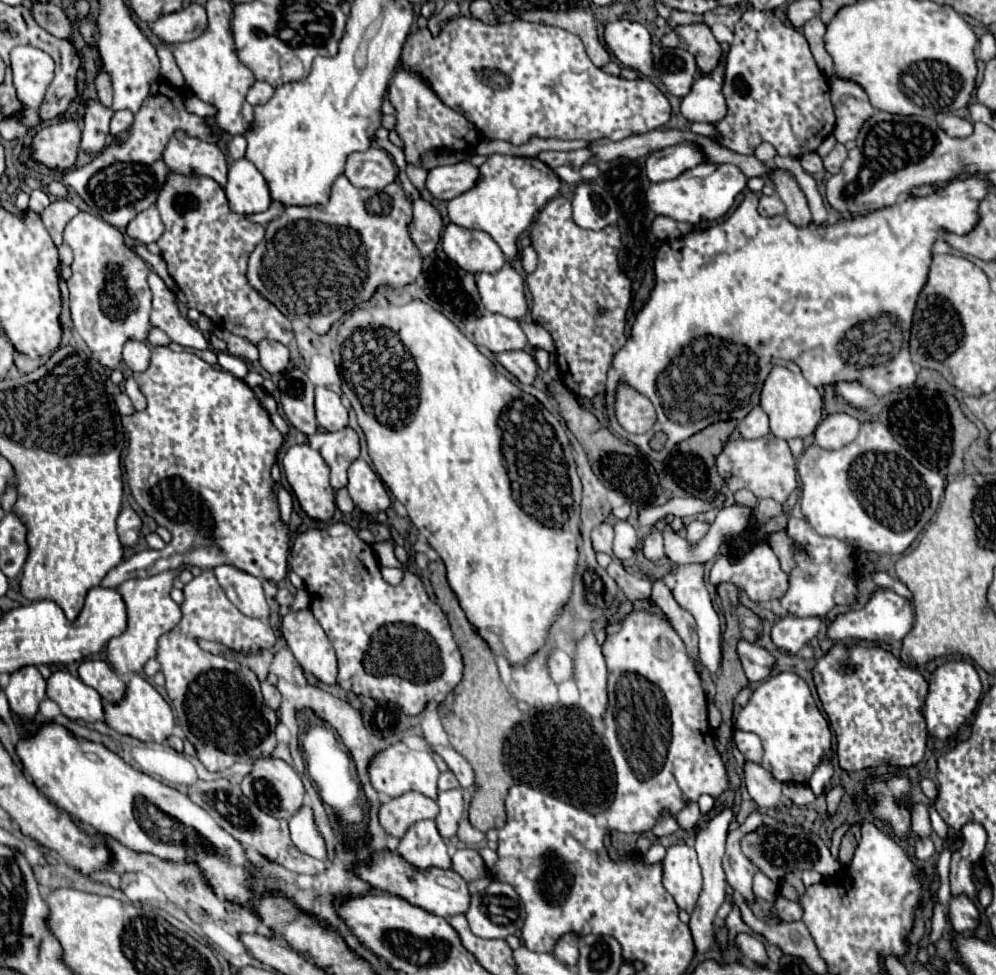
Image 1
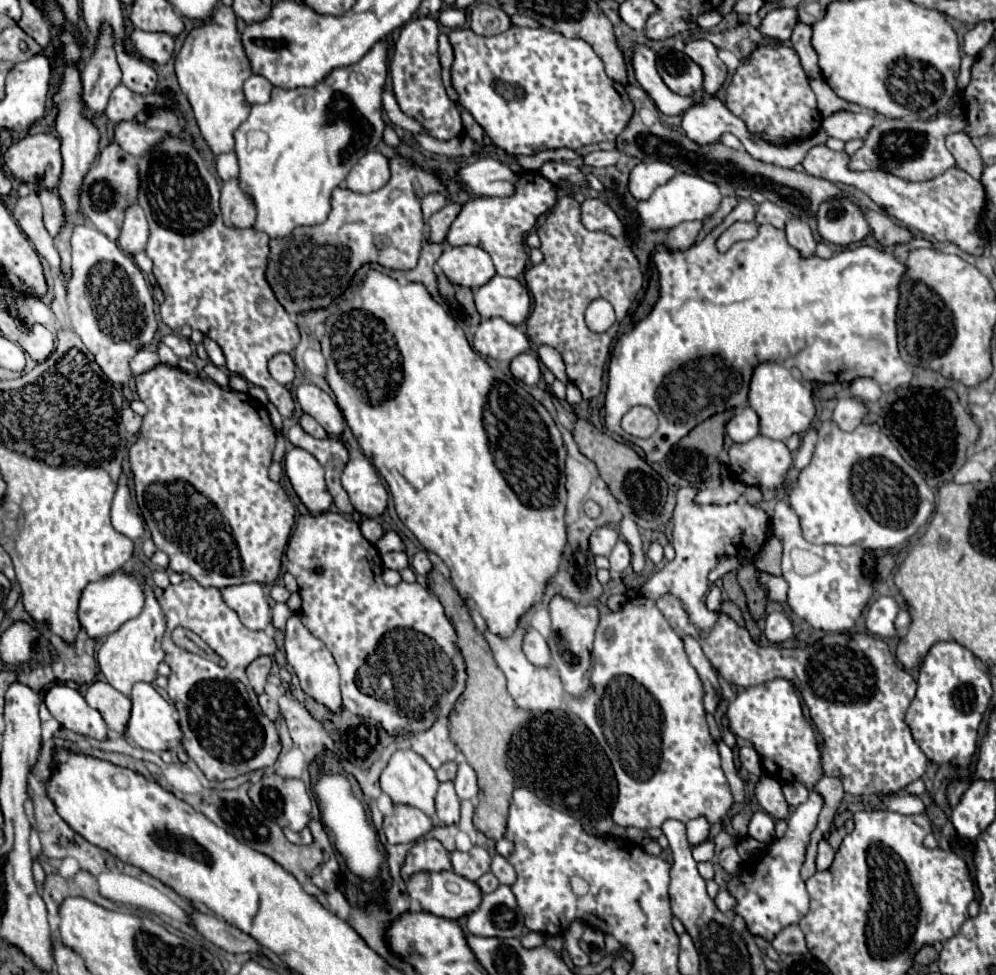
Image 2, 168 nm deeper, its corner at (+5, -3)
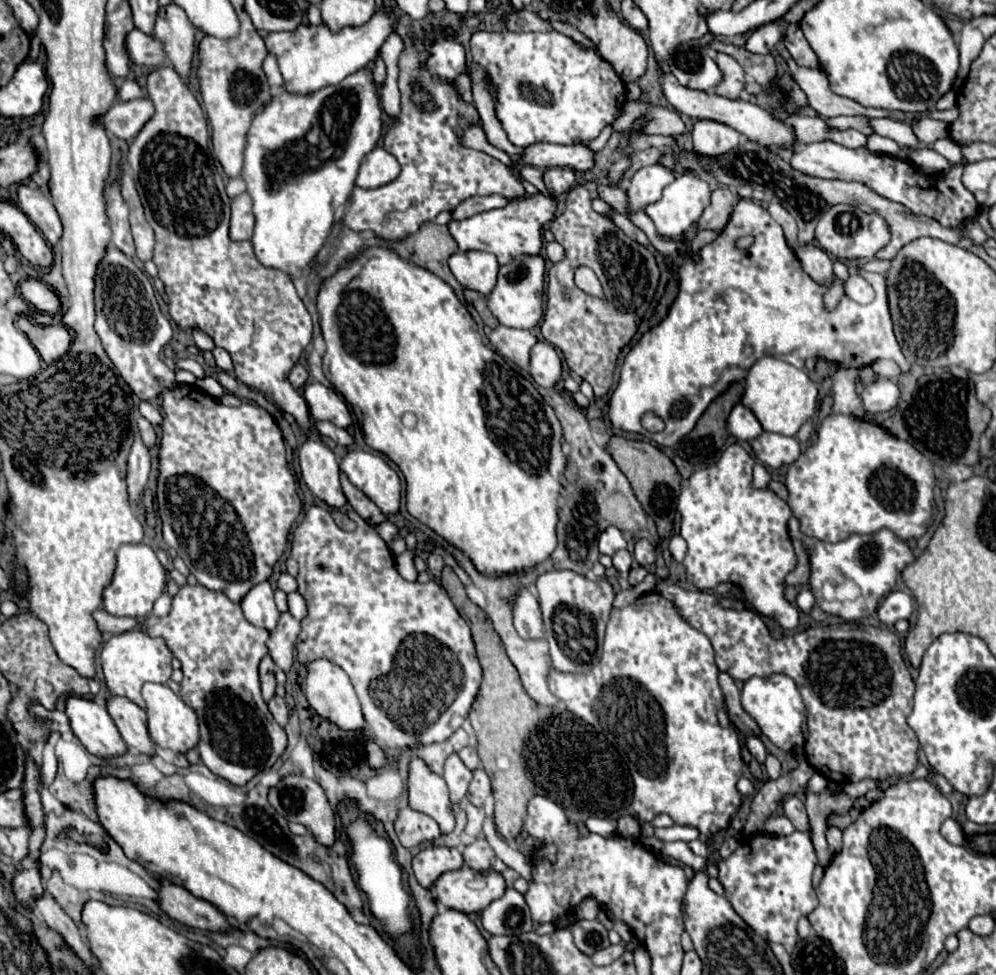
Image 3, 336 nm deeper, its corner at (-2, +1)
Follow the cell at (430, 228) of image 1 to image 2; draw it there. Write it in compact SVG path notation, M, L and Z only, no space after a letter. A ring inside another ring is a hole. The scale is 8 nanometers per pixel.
M450 202L450 204L446 204L442 210L438 210L436 214L432 214L432 216L428 218L428 226L430 226L428 242L436 242L436 244L444 242L446 232L448 232L448 228L450 228L450 224L452 224L452 220L456 218L458 212L460 212L460 204Z

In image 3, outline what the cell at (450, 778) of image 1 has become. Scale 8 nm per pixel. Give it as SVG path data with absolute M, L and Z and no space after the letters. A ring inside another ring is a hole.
M465 746L465 748L459 752L459 756L461 756L463 764L465 764L469 770L475 770L475 768L481 766L481 760L479 760L477 750L475 750L473 746Z

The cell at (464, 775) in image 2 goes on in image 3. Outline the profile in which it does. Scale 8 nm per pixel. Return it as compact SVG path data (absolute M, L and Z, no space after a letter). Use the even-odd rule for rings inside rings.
M473 770L473 780L471 780L469 792L467 792L469 802L483 806L483 802L489 794L491 794L491 782L489 782L489 776L485 774L485 770Z

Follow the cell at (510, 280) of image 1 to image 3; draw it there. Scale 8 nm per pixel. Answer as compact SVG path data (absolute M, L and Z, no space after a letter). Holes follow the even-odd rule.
M517 256L511 264L499 268L499 280L493 292L489 294L489 310L493 316L509 328L535 328L543 318L543 292L545 292L545 258L535 256Z

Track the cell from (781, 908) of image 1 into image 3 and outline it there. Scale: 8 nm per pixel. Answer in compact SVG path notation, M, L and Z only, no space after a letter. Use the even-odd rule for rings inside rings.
M807 832L789 836L753 836L729 858L719 862L719 882L733 910L767 942L793 946L797 942L797 920L817 908L811 874L817 856Z

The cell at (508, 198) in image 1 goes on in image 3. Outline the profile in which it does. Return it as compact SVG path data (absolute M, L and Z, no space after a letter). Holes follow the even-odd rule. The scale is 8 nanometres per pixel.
M541 192L533 196L523 196L511 200L505 208L489 210L475 214L465 220L451 220L449 222L449 232L459 244L461 252L467 250L485 250L497 256L499 264L507 264L515 256L521 254L539 254L543 246L543 226L549 224L555 218L557 210L557 200L547 198Z

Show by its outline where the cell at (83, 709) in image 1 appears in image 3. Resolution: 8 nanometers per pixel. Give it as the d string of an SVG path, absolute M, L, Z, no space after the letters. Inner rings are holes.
M71 696L67 698L65 712L71 720L75 736L93 756L115 758L127 752L127 746L105 706Z

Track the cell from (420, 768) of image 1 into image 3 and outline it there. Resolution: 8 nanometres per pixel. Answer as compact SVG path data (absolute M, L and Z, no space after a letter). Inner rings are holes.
M419 758L411 762L409 770L409 806L431 816L439 824L441 834L453 832L455 816L447 784Z

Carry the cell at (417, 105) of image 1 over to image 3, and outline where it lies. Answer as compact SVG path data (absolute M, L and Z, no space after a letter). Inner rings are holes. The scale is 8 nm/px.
M439 38L435 44L429 46L429 54L431 54L431 58L427 60L427 68L447 82L451 82L459 74L467 72L465 48L459 42Z

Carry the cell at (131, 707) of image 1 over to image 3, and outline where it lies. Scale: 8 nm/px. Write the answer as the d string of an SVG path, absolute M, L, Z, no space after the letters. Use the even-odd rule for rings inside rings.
M143 684L143 700L147 704L147 716L149 716L149 734L161 748L169 748L173 752L185 754L187 750L195 748L199 742L199 724L197 714L191 706L187 706L173 690L165 684Z

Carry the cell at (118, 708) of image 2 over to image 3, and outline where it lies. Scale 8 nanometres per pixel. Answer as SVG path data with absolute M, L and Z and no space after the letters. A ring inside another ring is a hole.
M111 696L107 700L107 710L111 718L115 720L125 744L131 752L153 756L155 754L155 742L151 740L147 732L147 714L137 704L129 702L127 698Z

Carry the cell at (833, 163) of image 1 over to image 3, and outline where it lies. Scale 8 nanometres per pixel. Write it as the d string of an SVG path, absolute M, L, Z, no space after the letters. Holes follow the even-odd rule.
M941 138L941 140L937 140L933 144L933 150L937 150L951 164L955 164L947 176L925 176L925 174L917 172L915 168L911 168L911 164L907 160L899 160L899 158L893 158L893 156L875 154L875 152L871 152L867 148L851 150L851 148L845 148L845 146L835 144L835 142L807 144L799 152L793 154L793 158L791 158L789 164L797 172L803 172L803 174L815 176L815 178L841 178L841 180L863 182L863 184L871 186L877 194L881 194L881 196L885 196L889 200L895 200L895 202L907 206L915 214L925 214L925 216L941 222L943 226L961 228L965 220L975 218L977 208L979 208L975 196L961 182L963 166L957 164L963 158L961 148L951 138Z

